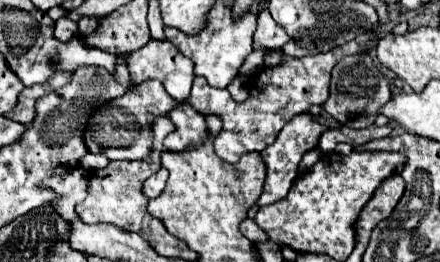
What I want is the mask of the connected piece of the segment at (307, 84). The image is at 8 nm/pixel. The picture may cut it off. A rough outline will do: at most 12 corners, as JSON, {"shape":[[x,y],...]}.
{"shape":[[369,34],[265,68],[235,102],[195,76],[187,104],[223,120],[215,154],[261,152],[323,104],[333,66]]}

